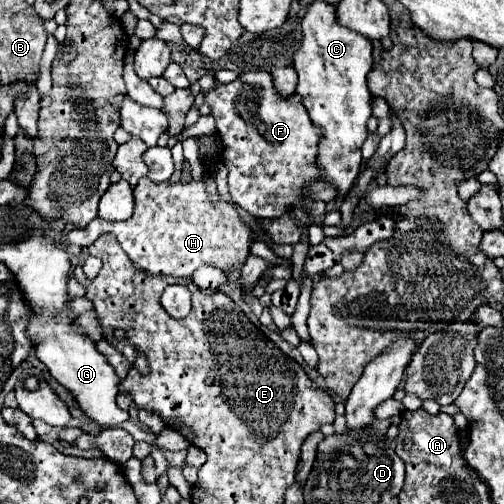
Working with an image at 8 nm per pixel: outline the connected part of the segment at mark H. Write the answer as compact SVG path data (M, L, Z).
M217 154L215 158L207 158L205 162L205 170L203 174L191 182L183 182L183 180L177 180L177 182L151 182L149 178L141 178L137 182L137 186L133 188L133 196L135 196L135 212L129 220L125 222L109 222L109 220L103 220L103 218L95 218L91 222L91 226L83 228L83 230L71 230L67 234L67 240L69 244L75 244L75 246L89 246L93 244L99 236L103 234L113 234L121 248L125 250L125 254L129 256L129 260L145 274L151 274L151 276L193 276L193 272L201 266L215 266L215 268L221 268L225 272L233 272L233 270L241 270L245 260L251 256L251 244L257 242L257 240L263 240L269 248L273 246L271 242L271 236L267 234L261 234L261 236L255 236L255 232L243 222L243 218L237 214L235 206L233 204L227 204L225 200L211 200L209 194L207 194L207 176L217 168L217 164L223 164L223 156Z

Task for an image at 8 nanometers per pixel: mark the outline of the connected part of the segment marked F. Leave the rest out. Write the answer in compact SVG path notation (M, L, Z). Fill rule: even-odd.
M207 72L197 82L205 92L205 104L211 108L211 114L217 120L217 132L225 146L225 164L229 172L229 192L233 202L257 218L279 218L293 206L297 192L307 182L319 180L319 170L315 166L319 130L307 118L307 110L301 102L303 98L299 98L297 92L291 96L279 94L269 72L245 72L229 84L217 82L215 76Z

